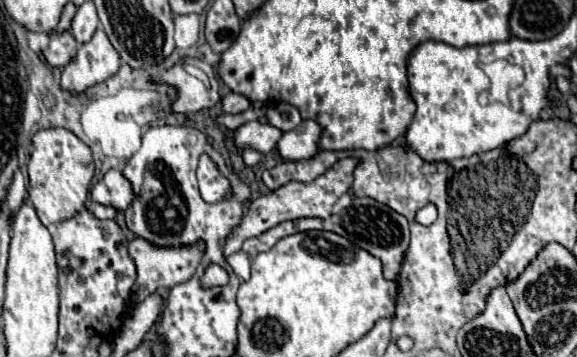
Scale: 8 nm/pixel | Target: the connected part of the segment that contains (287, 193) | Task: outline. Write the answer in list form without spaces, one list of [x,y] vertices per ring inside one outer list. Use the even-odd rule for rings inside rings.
[[[355,157],[339,159],[339,163],[329,167],[329,171],[325,171],[325,175],[319,175],[313,183],[287,183],[285,187],[279,187],[275,191],[269,191],[267,195],[261,195],[261,197],[253,199],[249,203],[249,209],[243,215],[241,223],[229,233],[229,239],[225,241],[225,257],[235,253],[235,251],[239,251],[245,239],[257,237],[257,235],[269,231],[271,227],[275,227],[275,225],[279,225],[283,221],[291,221],[291,219],[299,219],[299,217],[321,217],[321,219],[327,219],[331,215],[331,207],[335,205],[335,201],[343,193],[347,193],[351,189],[353,171],[355,171],[357,163],[359,161]]]

